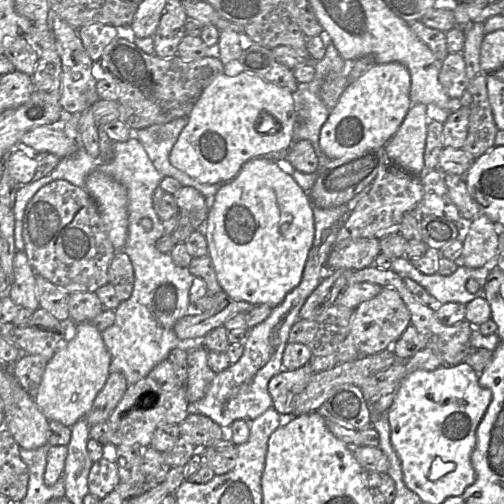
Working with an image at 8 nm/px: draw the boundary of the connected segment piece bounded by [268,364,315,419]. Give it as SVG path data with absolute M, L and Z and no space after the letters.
M307 364L296 370L282 370L269 381L272 407L282 417L293 417L293 400L304 391L314 373Z

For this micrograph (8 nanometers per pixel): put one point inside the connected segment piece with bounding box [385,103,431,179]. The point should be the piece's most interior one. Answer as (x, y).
(405, 149)

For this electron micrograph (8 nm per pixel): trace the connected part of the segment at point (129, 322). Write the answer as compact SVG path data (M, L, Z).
M142 178L141 185L122 184L128 198L128 233L122 249L130 258L134 271L131 297L115 309L115 322L101 333L104 345L111 356L110 373L121 373L128 385L145 378L170 352L182 346L174 325L189 314L189 291L195 277L187 268L177 266L169 253L157 250L156 241L164 229L153 208L153 192L160 181Z

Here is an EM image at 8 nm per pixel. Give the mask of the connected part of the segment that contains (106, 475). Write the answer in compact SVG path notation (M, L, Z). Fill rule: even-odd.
M111 452L94 462L88 476L89 493L99 499L106 497L120 483L117 465Z

